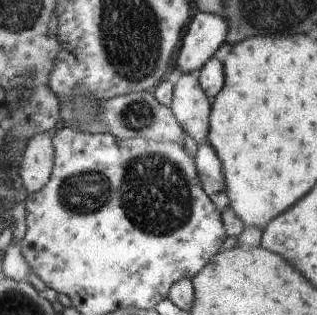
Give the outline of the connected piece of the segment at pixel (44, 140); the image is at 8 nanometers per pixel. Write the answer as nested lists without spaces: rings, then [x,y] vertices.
[[[48,132],[30,137],[18,167],[20,186],[29,194],[38,192],[47,185],[53,167],[53,145]]]

